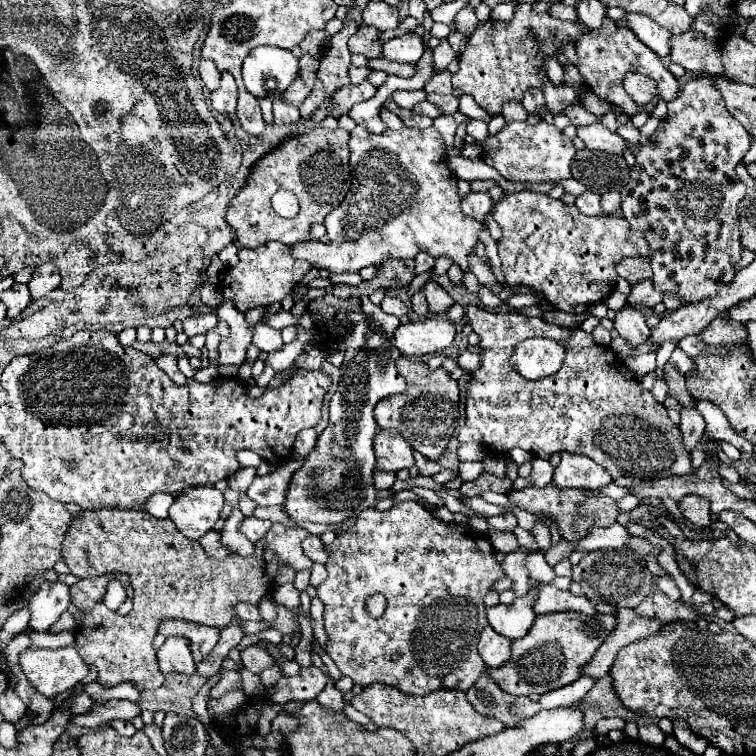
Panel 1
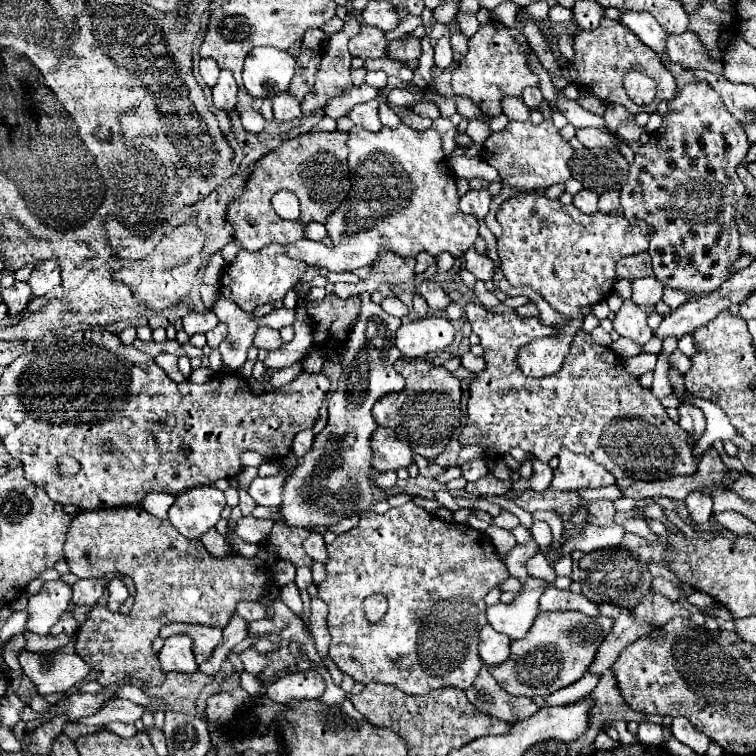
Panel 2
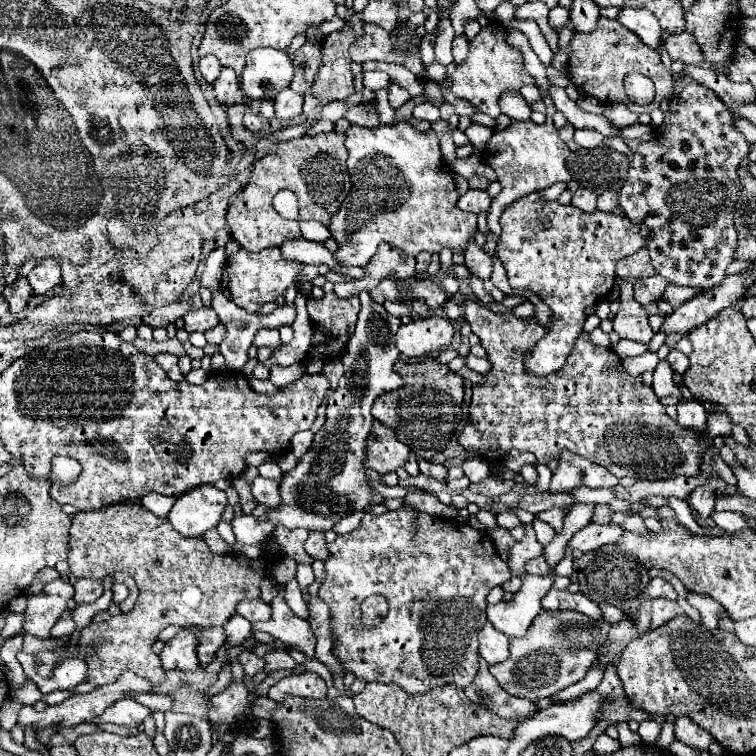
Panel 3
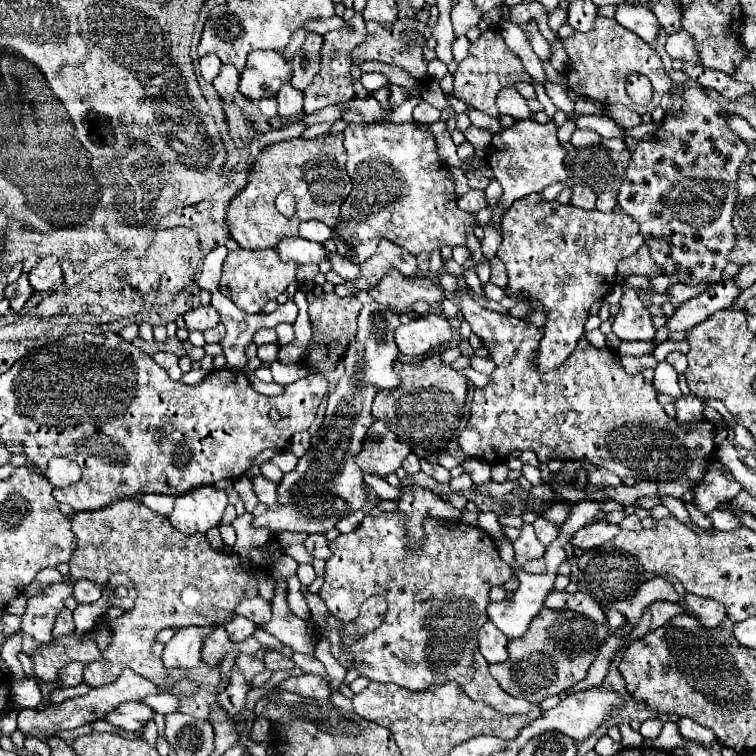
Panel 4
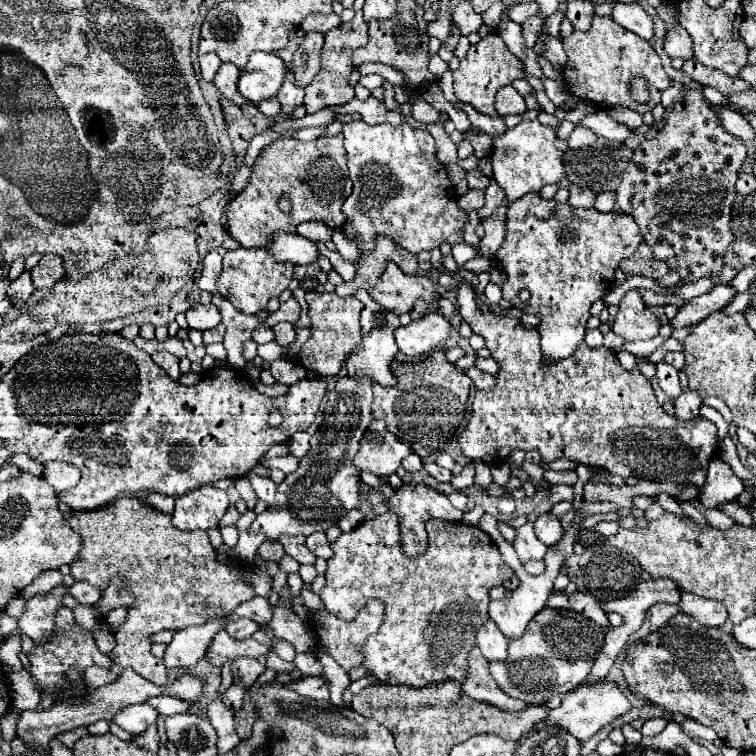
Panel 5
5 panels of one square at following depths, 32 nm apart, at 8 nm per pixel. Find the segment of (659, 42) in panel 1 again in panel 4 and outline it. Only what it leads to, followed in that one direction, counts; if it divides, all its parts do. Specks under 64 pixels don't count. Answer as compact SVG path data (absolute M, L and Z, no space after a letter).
M624 4L624 6L618 6L616 20L624 28L628 28L630 32L638 34L644 42L648 42L650 46L654 46L654 42L658 38L658 28L660 26L658 26L656 16L652 16L650 10L646 10L644 6Z

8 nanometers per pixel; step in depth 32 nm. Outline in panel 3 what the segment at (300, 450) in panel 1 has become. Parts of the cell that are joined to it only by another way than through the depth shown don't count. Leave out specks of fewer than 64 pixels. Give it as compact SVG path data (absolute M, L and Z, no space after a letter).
M306 430L306 432L298 432L298 434L294 434L294 438L292 438L292 446L290 446L290 450L292 450L292 454L294 454L296 458L300 458L300 456L304 456L304 454L308 452L308 448L310 448L310 444L312 444L312 438L314 438L314 434L312 434L310 430Z

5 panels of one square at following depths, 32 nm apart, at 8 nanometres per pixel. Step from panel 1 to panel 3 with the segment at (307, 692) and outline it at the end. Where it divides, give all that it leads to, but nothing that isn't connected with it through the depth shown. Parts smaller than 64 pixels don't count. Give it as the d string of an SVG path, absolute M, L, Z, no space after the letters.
M304 672L304 674L292 674L278 684L274 684L268 690L268 698L274 702L282 702L286 696L298 696L298 698L324 698L326 696L326 682L314 674L314 672Z

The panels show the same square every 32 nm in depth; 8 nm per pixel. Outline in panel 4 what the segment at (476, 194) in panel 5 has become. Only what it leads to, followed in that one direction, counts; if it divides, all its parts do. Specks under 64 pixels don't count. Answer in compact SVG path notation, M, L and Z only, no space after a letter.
M468 190L460 200L458 200L458 208L460 210L466 210L466 212L480 212L482 208L486 208L488 202L486 202L486 196L482 190Z

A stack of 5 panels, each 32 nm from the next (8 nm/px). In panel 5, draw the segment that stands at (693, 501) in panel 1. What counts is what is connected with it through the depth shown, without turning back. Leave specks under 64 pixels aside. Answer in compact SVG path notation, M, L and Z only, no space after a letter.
M712 458L706 484L700 488L698 500L702 502L704 508L716 508L720 502L730 502L734 500L740 492L744 490L742 482L736 478L732 468L722 462L722 458Z

